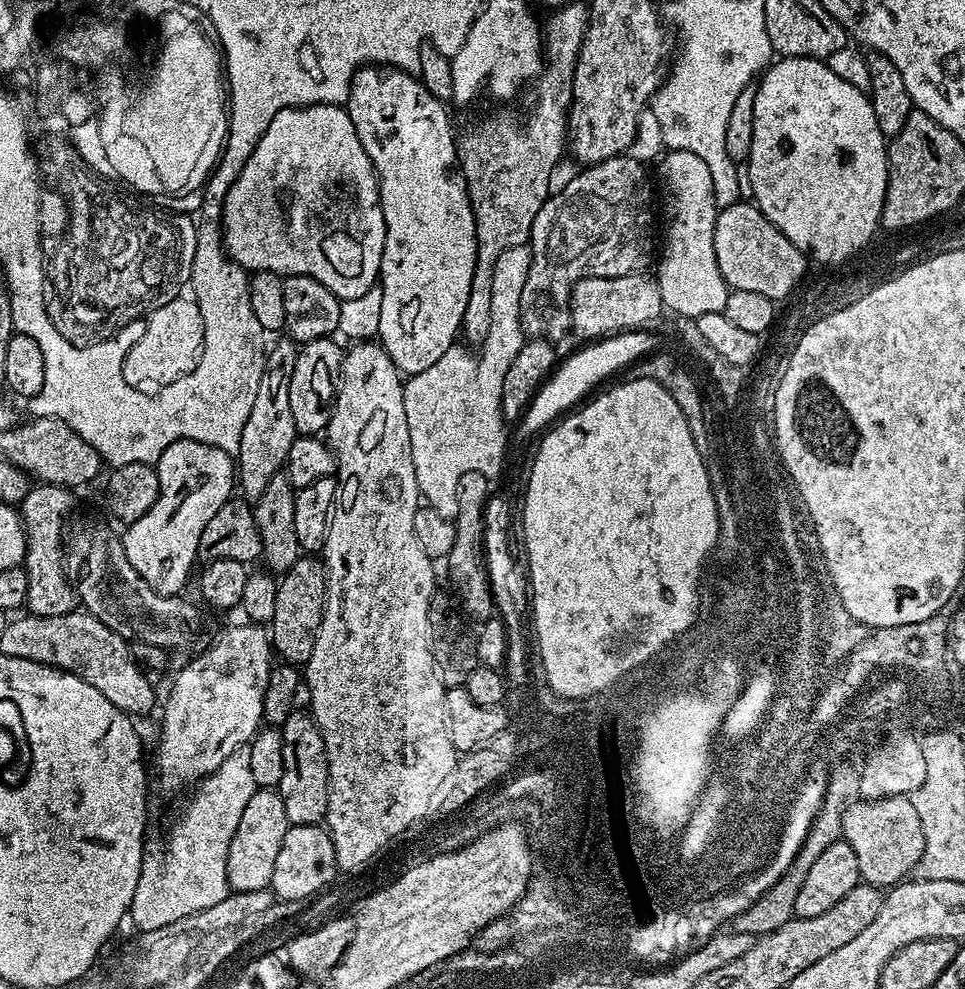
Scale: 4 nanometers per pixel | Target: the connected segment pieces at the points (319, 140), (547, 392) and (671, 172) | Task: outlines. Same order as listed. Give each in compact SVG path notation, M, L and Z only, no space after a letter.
M305 104L302 108L287 108L278 114L274 114L274 122L270 122L270 126L266 126L266 134L262 134L262 138L258 138L258 146L254 146L254 150L250 154L250 158L246 158L246 166L242 166L242 170L238 174L238 178L234 182L234 186L230 186L230 190L224 199L224 214L222 217L222 247L228 253L228 258L232 260L239 268L243 268L249 274L258 272L276 272L280 277L285 276L309 276L318 282L322 282L322 286L326 286L326 290L330 290L339 298L340 301L359 298L362 294L370 290L378 284L380 274L380 263L382 262L382 250L384 249L384 239L386 238L386 226L384 225L384 215L382 214L382 206L380 205L380 185L376 179L376 172L372 169L370 158L366 154L366 150L362 146L362 142L358 138L358 134L354 130L354 122L350 122L350 114L347 107L339 104Z
M636 329L630 332L616 333L613 337L603 337L598 341L583 345L584 348L564 359L557 365L552 375L545 381L543 387L536 392L536 396L528 405L527 411L517 423L518 434L528 438L536 432L541 433L564 413L573 409L580 401L585 399L594 386L616 373L623 371L631 363L655 353L660 344L659 336L651 329Z
M686 150L669 151L658 165L660 184L664 187L664 212L668 215L668 241L662 244L664 257L658 275L665 309L676 312L677 317L691 318L723 312L730 289L718 270L718 258L714 258L714 222L718 209L710 170L698 154Z

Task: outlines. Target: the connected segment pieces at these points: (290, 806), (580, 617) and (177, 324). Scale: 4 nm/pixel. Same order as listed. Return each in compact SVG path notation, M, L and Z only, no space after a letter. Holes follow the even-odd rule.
M294 710L280 728L282 734L282 782L279 794L286 806L289 825L320 824L328 815L328 763L326 746L316 721L307 711Z
M625 379L623 383L602 393L597 400L589 399L585 408L577 407L543 433L544 441L532 460L528 489L522 499L530 577L530 616L536 619L534 640L538 645L538 658L545 666L547 687L553 688L557 697L570 700L583 700L599 693L614 682L624 668L629 668L630 662L644 660L648 652L657 652L656 646L671 645L675 636L682 635L695 622L696 611L700 608L700 575L708 564L707 554L712 548L712 539L716 537L716 525L712 522L716 512L712 512L712 496L709 497L704 488L701 455L678 402L674 402L668 391L653 380Z
M174 302L154 314L154 324L150 324L148 332L140 332L136 342L126 350L121 375L125 387L147 396L166 394L181 380L193 375L202 358L202 349L207 347L207 327L195 324L193 320L190 304L186 302ZM191 320L193 325L188 324Z

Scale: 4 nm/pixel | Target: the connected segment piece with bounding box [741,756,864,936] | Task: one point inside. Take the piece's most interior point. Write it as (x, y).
(775, 907)

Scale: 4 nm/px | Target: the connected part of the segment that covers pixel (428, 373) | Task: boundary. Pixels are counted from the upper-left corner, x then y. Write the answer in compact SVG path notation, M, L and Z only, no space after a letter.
M528 244L514 246L516 252L509 252L498 257L494 262L494 287L492 305L490 305L490 334L486 334L484 343L479 345L480 357L467 347L453 346L430 366L430 370L422 370L417 376L409 376L404 380L404 405L406 406L406 426L410 426L410 450L414 458L414 474L418 478L420 495L427 507L438 514L444 512L442 518L455 521L458 514L457 486L462 474L477 472L489 478L495 478L504 468L504 447L508 444L508 436L504 433L506 421L500 413L502 402L502 382L506 379L506 370L510 370L510 362L518 358L518 350L524 345L526 333L520 324L520 303L522 302L522 286L526 286L526 276L530 274L532 250Z

